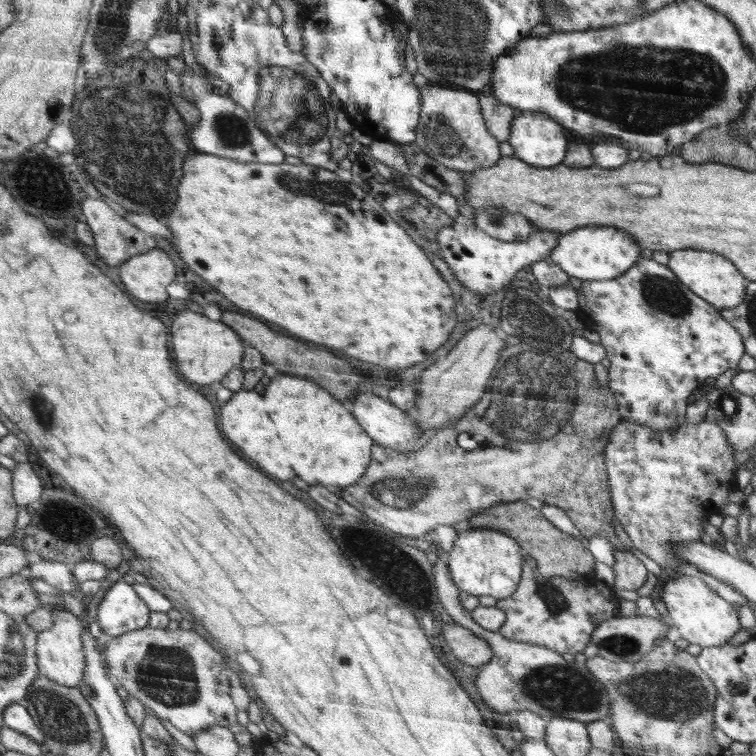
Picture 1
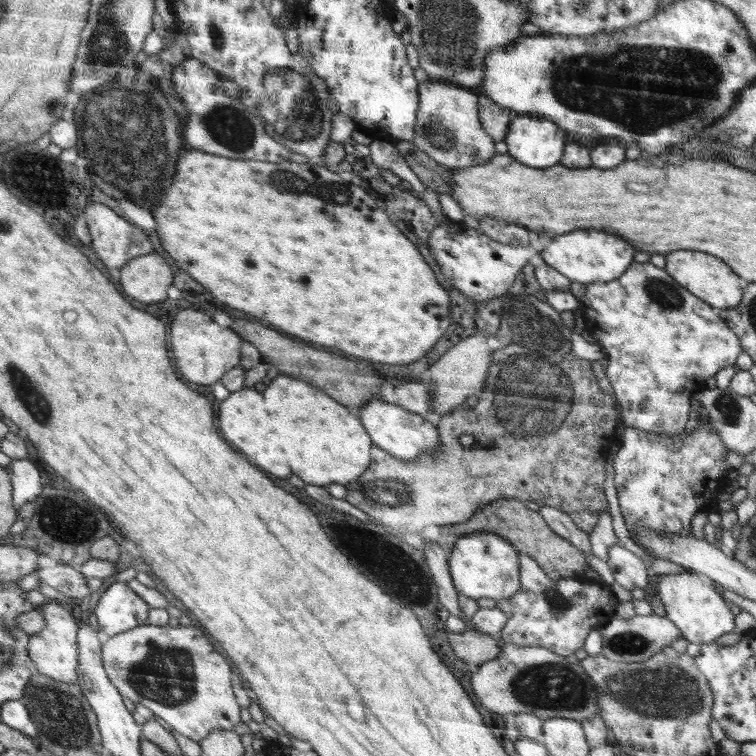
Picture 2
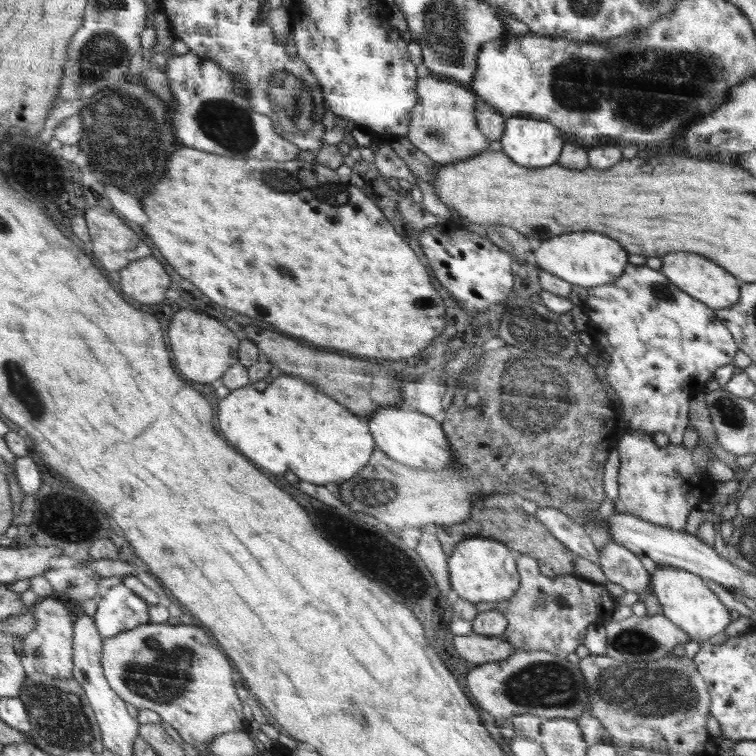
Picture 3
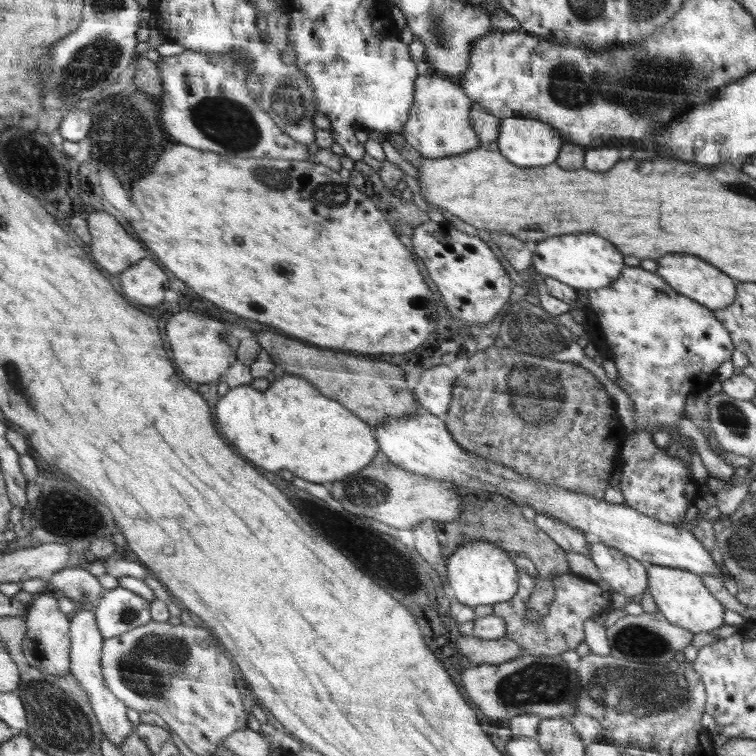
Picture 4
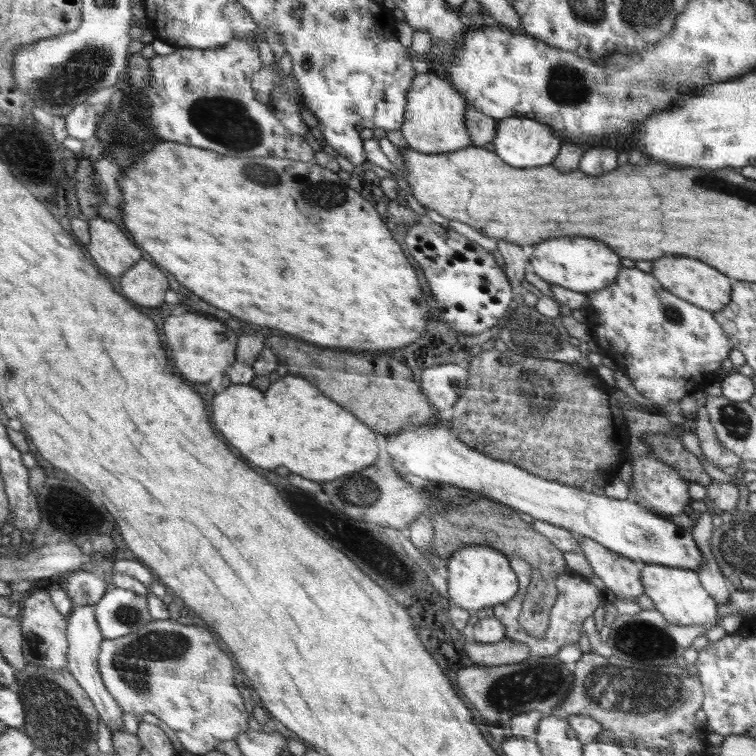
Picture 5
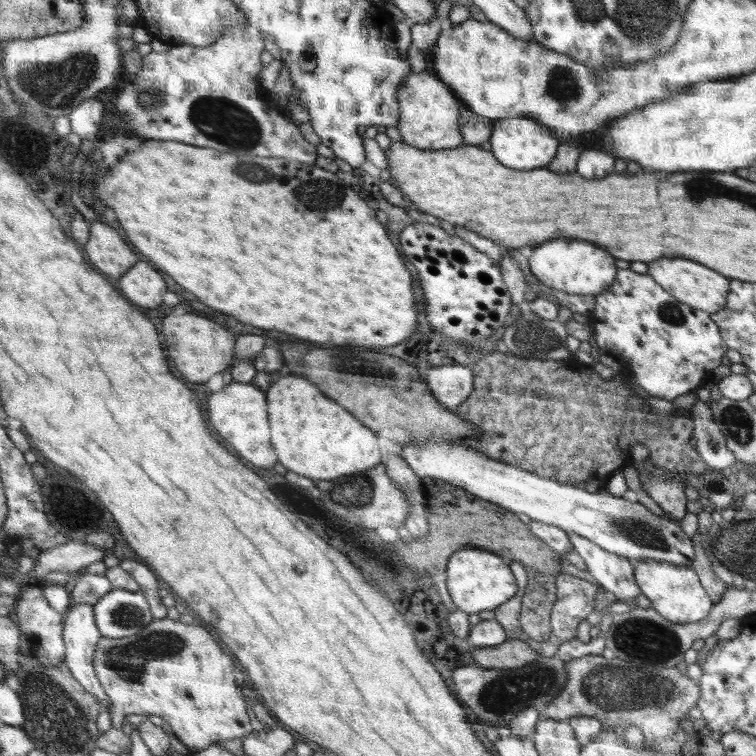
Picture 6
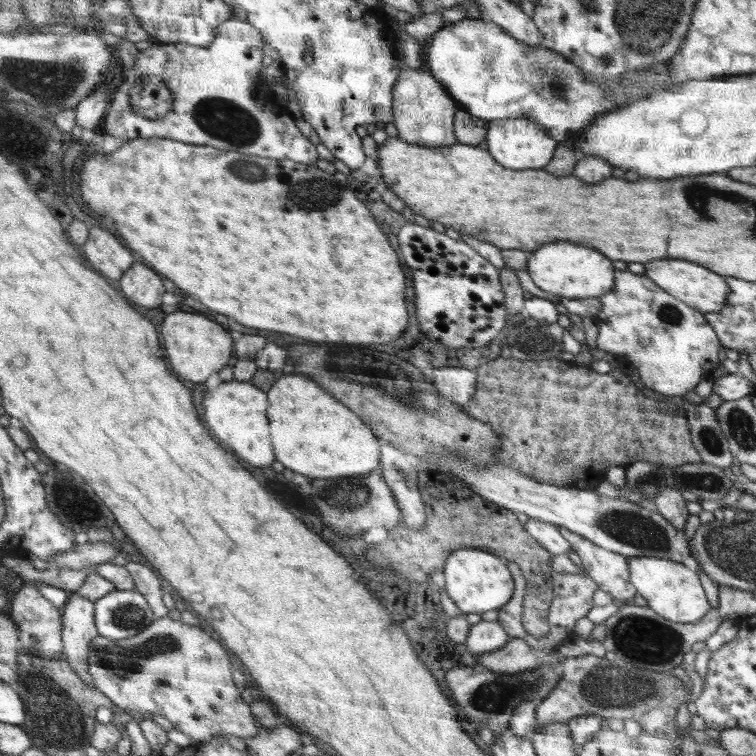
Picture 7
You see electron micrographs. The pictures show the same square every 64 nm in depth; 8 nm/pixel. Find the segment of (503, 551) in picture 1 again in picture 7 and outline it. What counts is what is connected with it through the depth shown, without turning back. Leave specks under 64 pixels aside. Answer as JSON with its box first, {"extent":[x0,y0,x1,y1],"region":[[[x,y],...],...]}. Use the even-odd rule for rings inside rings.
{"extent":[444,548,515,614],"region":[[[476,548],[456,550],[444,565],[444,590],[464,614],[482,614],[507,604],[515,590],[515,581],[506,560]]]}

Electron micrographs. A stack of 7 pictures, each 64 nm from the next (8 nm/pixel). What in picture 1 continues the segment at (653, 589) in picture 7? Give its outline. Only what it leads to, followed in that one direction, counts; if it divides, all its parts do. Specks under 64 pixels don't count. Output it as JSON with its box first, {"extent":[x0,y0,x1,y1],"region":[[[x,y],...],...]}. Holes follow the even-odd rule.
{"extent":[661,575,740,647],"region":[[[680,575],[664,584],[661,600],[668,609],[675,636],[685,638],[689,644],[701,647],[728,645],[730,636],[740,630],[738,614],[733,606],[712,592],[704,581],[695,576]]]}

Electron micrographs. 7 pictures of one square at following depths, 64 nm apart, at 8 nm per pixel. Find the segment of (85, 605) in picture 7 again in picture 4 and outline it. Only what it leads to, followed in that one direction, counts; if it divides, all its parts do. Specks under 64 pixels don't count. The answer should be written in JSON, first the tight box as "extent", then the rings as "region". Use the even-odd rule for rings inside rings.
{"extent":[71,608,134,749],"region":[[[76,608],[76,615],[71,620],[72,639],[71,646],[71,671],[80,686],[87,692],[91,706],[94,708],[96,717],[99,718],[103,731],[108,738],[119,749],[121,742],[134,733],[130,720],[126,716],[127,706],[122,703],[107,686],[102,671],[102,650],[103,642],[106,640],[99,631],[99,625],[95,621],[95,614],[86,609]]]}

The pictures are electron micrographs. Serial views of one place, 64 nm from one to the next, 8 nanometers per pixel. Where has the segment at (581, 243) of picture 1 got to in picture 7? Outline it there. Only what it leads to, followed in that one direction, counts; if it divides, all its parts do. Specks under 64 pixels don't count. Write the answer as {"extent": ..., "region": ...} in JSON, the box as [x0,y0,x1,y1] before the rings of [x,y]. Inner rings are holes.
{"extent":[526,241,615,298],"region":[[[556,241],[541,246],[528,254],[526,268],[534,284],[560,298],[596,298],[603,296],[615,286],[613,260],[592,248],[576,242]]]}

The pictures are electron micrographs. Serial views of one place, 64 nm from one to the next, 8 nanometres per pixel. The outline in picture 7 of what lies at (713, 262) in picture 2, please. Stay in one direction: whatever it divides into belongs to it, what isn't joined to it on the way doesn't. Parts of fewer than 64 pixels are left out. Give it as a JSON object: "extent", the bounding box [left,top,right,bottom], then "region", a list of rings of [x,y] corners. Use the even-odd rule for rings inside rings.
{"extent":[643,258,730,314],"region":[[[664,258],[643,263],[643,265],[644,275],[658,283],[665,291],[668,291],[668,294],[675,295],[677,299],[704,314],[718,312],[727,302],[730,287],[727,285],[726,278],[716,274],[715,271],[708,270],[708,267],[702,266],[700,263],[682,258]]]}

